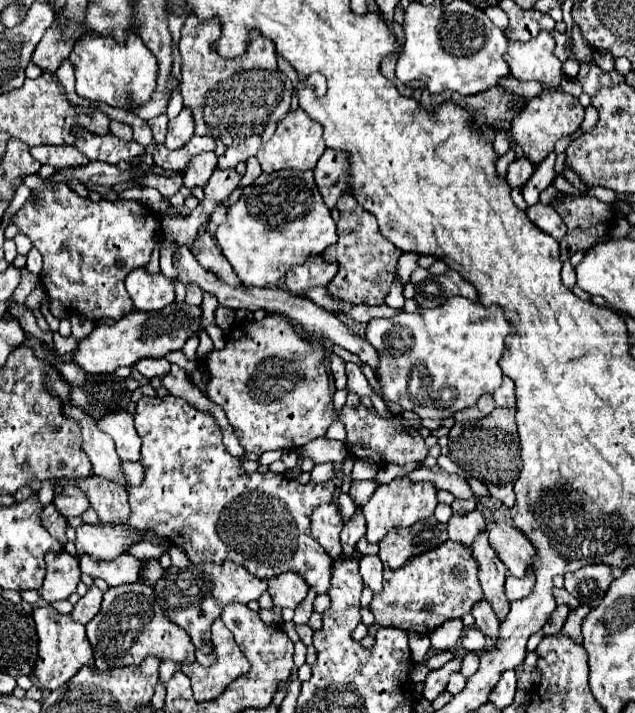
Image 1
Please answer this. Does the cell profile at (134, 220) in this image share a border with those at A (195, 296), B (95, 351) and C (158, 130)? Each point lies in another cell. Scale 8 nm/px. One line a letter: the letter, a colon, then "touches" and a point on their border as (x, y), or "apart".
A: apart
B: touches (123, 316)
C: apart

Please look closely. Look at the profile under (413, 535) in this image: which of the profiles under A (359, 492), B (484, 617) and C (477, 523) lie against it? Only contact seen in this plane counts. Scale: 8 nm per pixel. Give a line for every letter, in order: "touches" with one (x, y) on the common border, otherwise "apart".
A: apart
B: apart
C: touches (447, 532)

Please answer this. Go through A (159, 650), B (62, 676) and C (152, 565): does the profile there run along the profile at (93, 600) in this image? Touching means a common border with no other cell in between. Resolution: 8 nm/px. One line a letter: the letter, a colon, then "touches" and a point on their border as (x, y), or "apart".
A: touches (98, 611)
B: touches (77, 620)
C: apart

